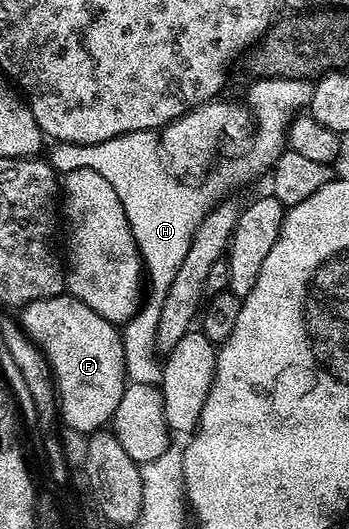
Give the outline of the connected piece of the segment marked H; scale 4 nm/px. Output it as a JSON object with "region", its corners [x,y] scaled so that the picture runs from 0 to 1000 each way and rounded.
{"region":[[[736,147],[725,157],[734,159],[713,168],[705,187],[705,200],[728,227],[728,253],[708,280],[713,285],[691,301],[665,301],[636,312],[630,308],[573,346],[576,353],[547,353],[547,344],[519,342],[476,321],[447,248],[361,251],[269,274],[163,268],[152,276],[160,280],[143,291],[143,306],[166,327],[269,319],[269,327],[292,327],[292,335],[327,350],[327,365],[338,365],[350,380],[361,418],[401,473],[424,541],[418,563],[404,571],[398,588],[350,618],[355,707],[375,722],[418,728],[458,722],[464,679],[447,662],[453,599],[464,592],[476,546],[487,546],[487,531],[499,531],[499,516],[510,516],[510,501],[521,501],[567,425],[579,425],[596,401],[628,378],[665,365],[685,346],[711,346],[739,336],[754,323],[756,329],[777,325],[797,297],[819,282],[825,240],[837,227],[894,193],[897,159],[883,153]]]}

